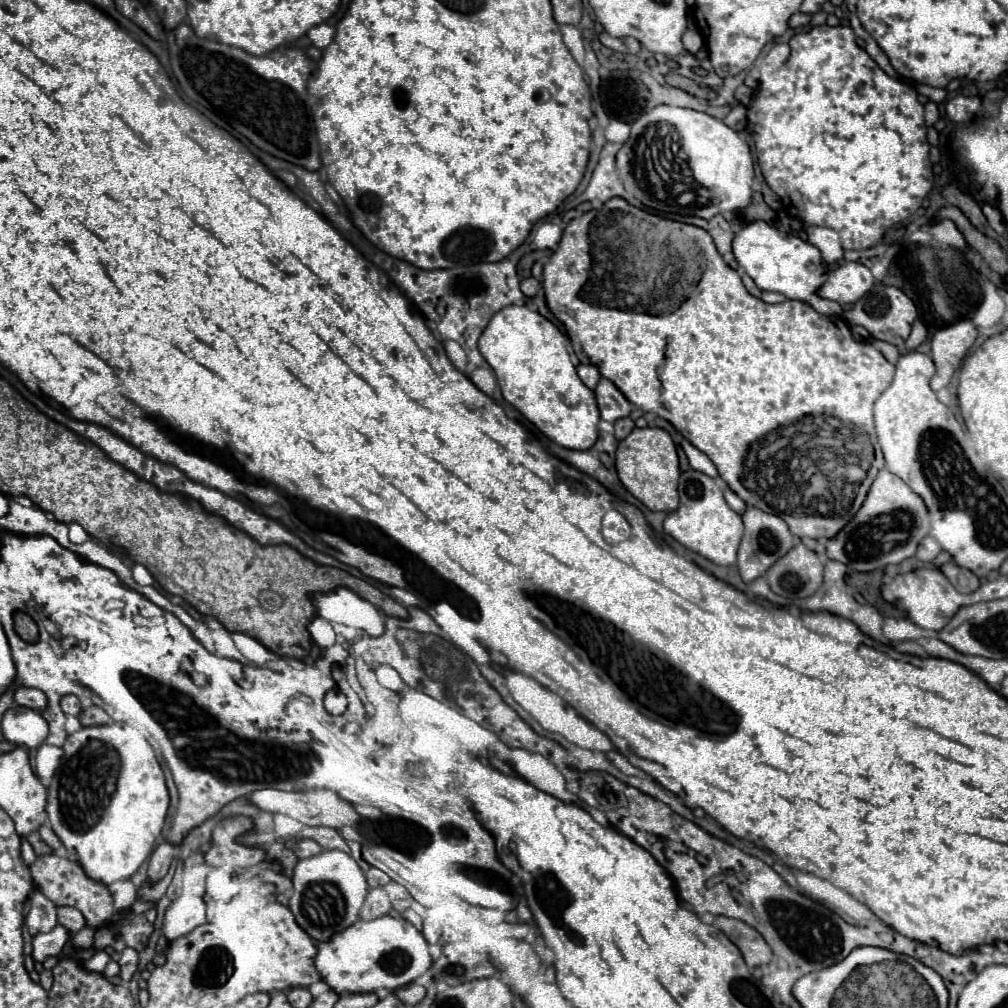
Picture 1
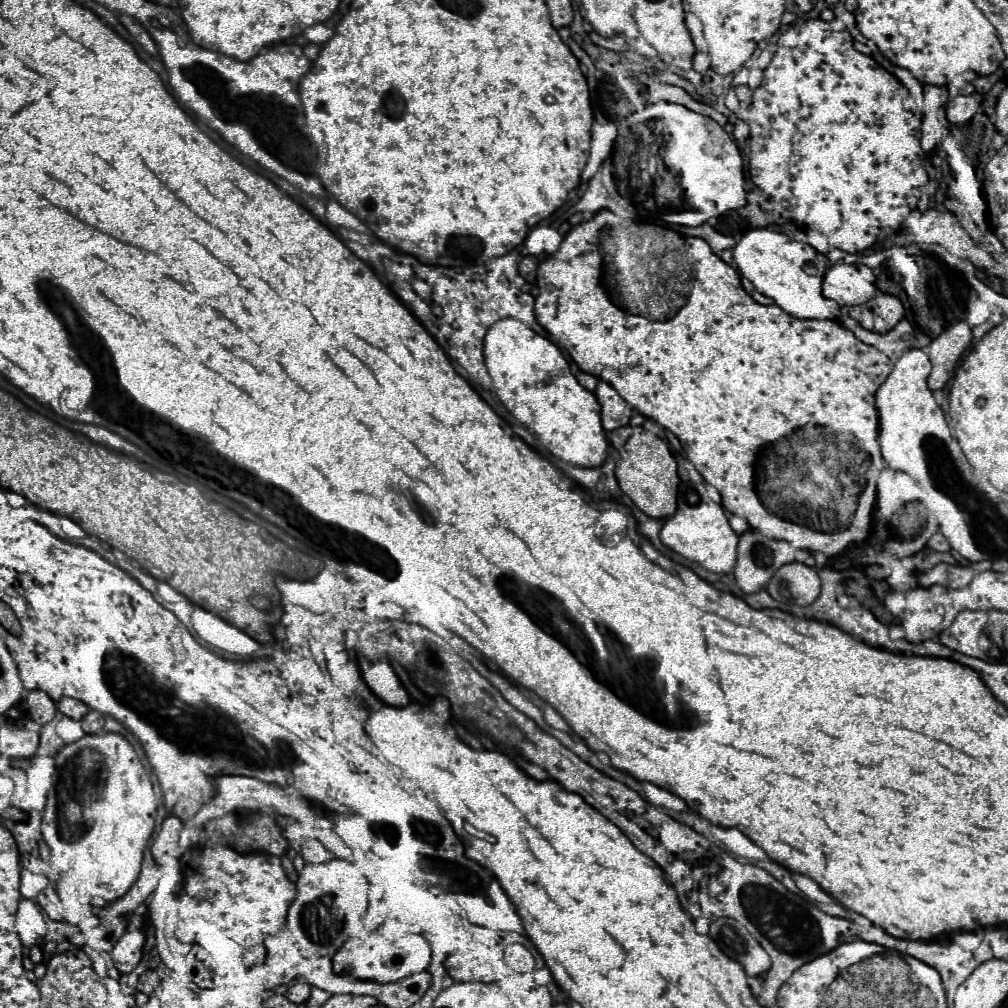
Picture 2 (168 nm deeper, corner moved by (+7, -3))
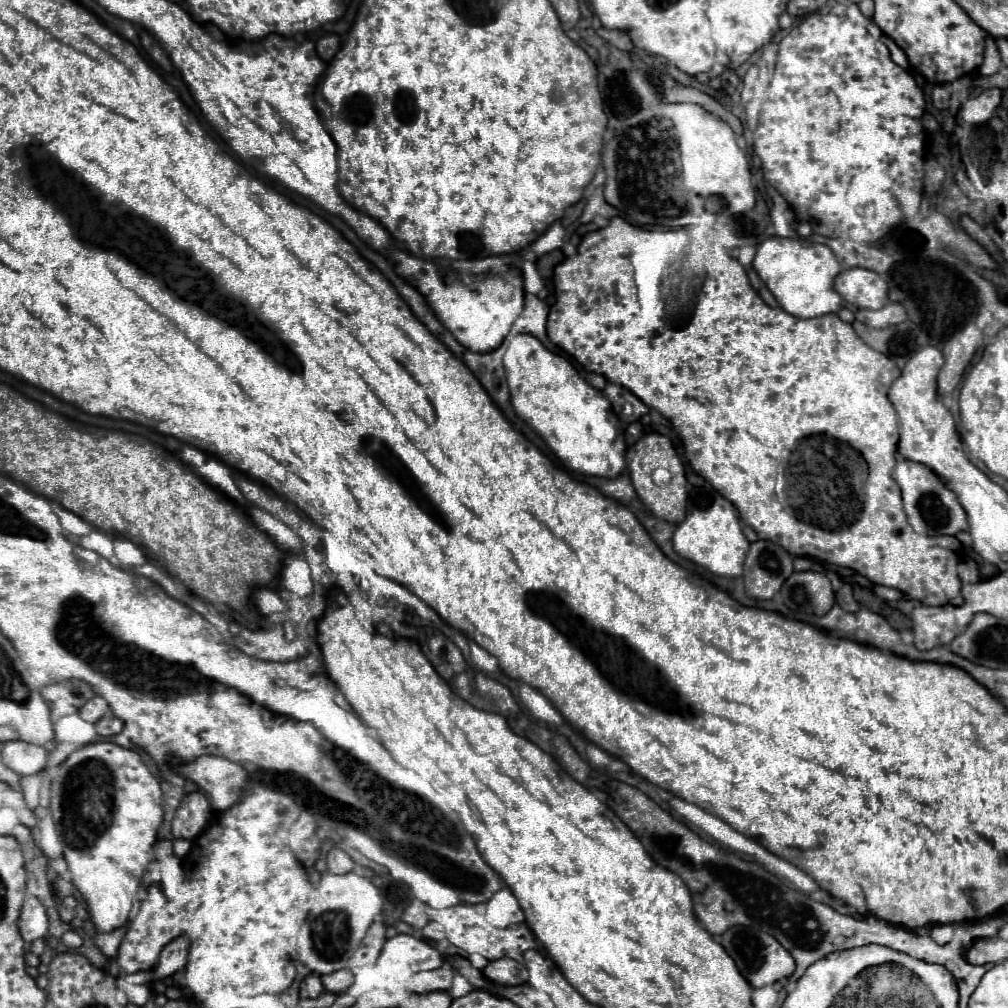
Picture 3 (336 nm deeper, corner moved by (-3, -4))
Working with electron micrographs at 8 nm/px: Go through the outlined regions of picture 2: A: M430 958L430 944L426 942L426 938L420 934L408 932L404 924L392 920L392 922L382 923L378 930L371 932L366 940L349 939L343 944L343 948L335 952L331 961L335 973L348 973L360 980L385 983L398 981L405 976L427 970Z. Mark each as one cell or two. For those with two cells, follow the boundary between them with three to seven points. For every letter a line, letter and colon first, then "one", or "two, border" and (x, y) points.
A: one

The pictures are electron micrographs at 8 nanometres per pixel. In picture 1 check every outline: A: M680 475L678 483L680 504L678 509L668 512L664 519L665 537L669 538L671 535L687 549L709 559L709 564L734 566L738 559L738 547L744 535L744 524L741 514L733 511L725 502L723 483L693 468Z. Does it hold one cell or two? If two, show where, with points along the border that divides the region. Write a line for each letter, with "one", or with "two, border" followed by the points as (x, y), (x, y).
A: one

